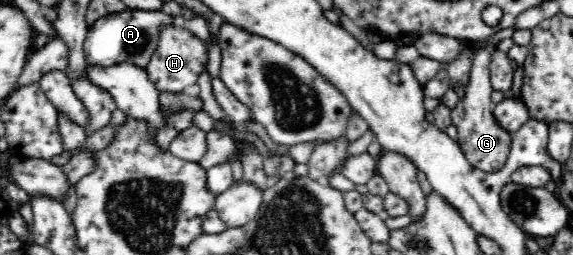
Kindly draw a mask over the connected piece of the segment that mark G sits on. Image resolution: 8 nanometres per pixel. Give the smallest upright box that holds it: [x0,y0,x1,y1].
[452,45,512,172]

